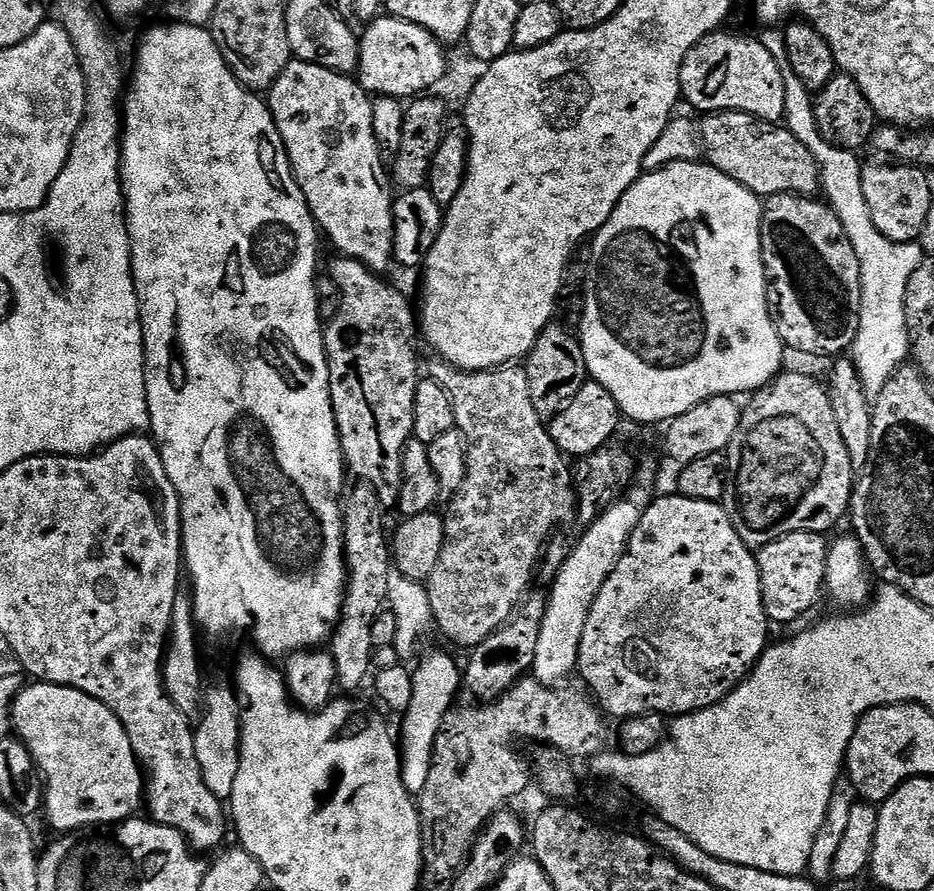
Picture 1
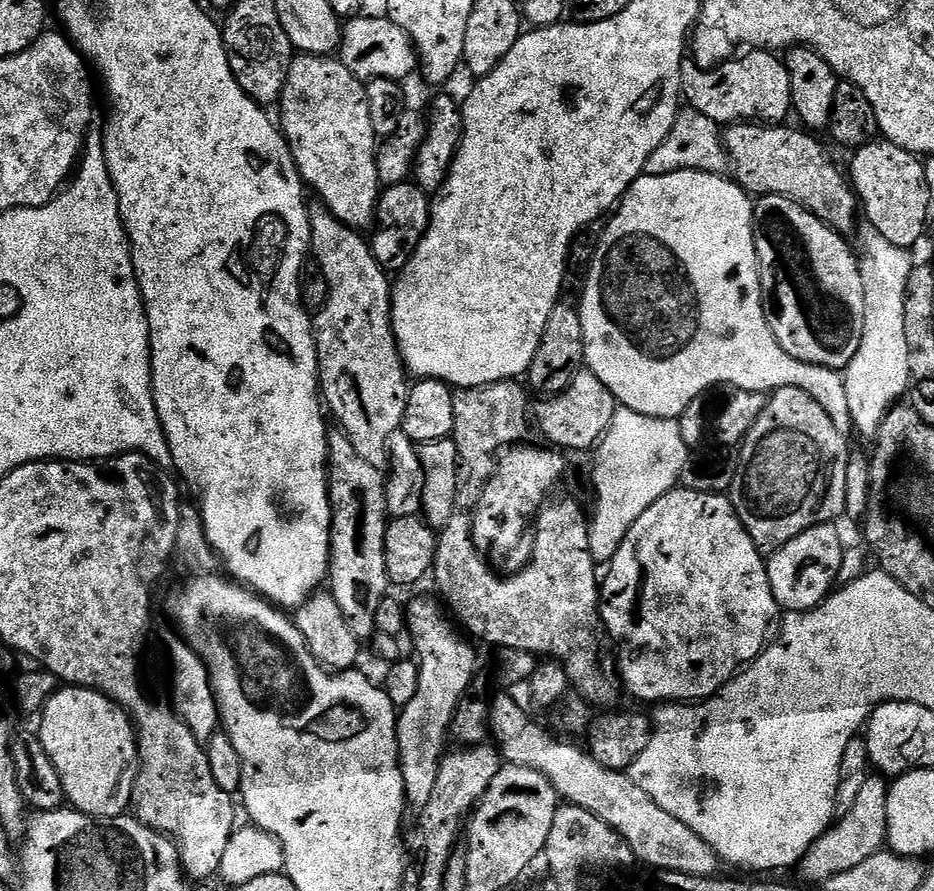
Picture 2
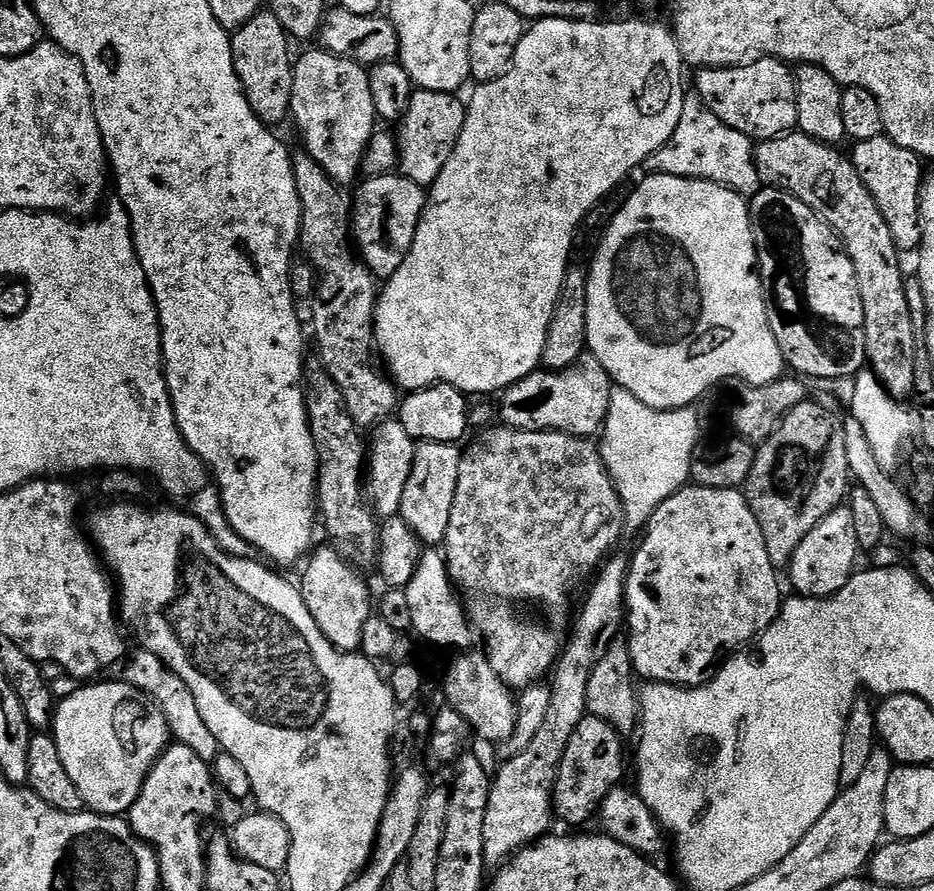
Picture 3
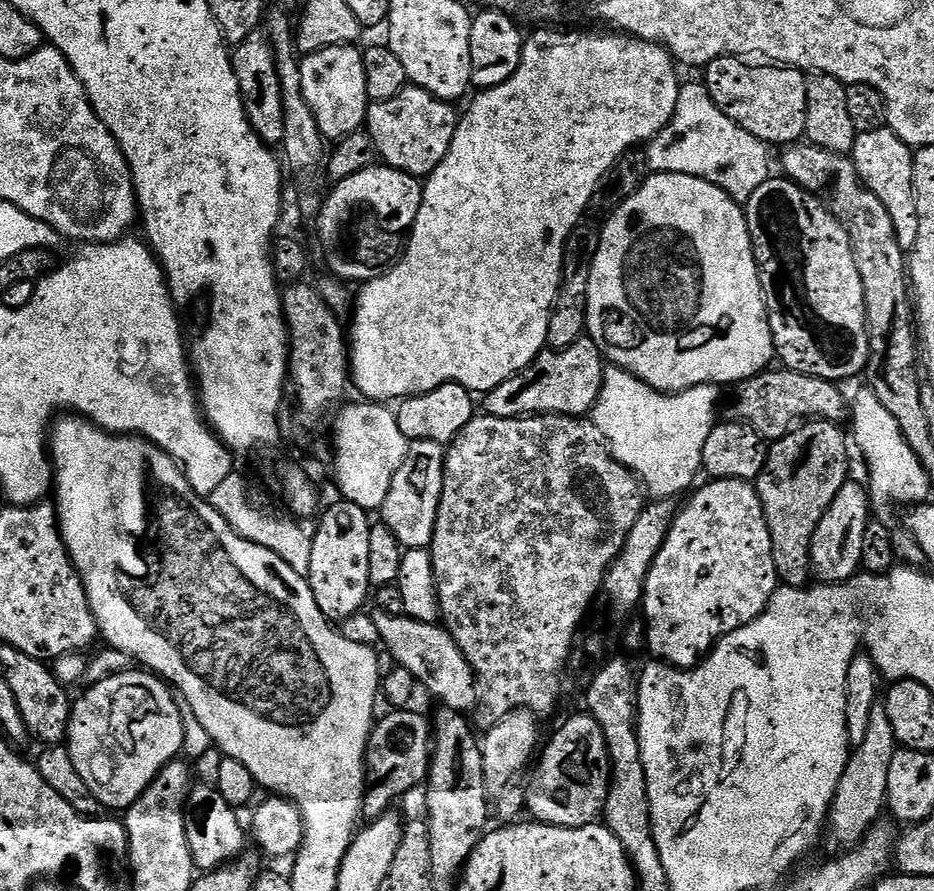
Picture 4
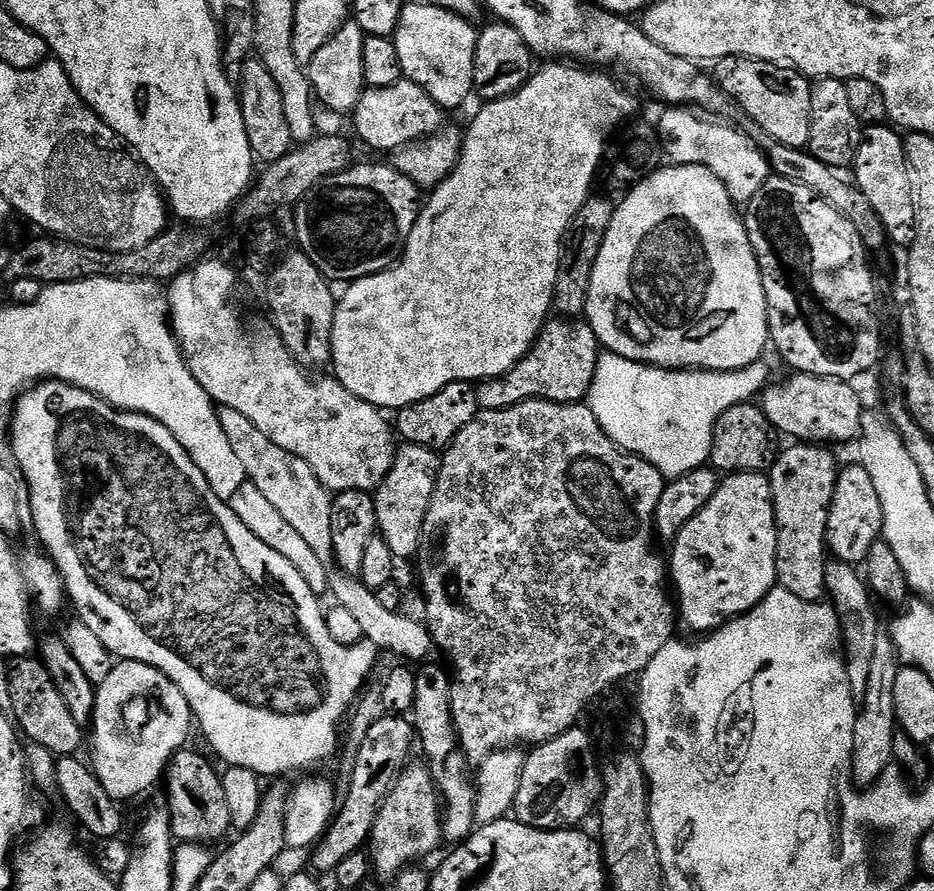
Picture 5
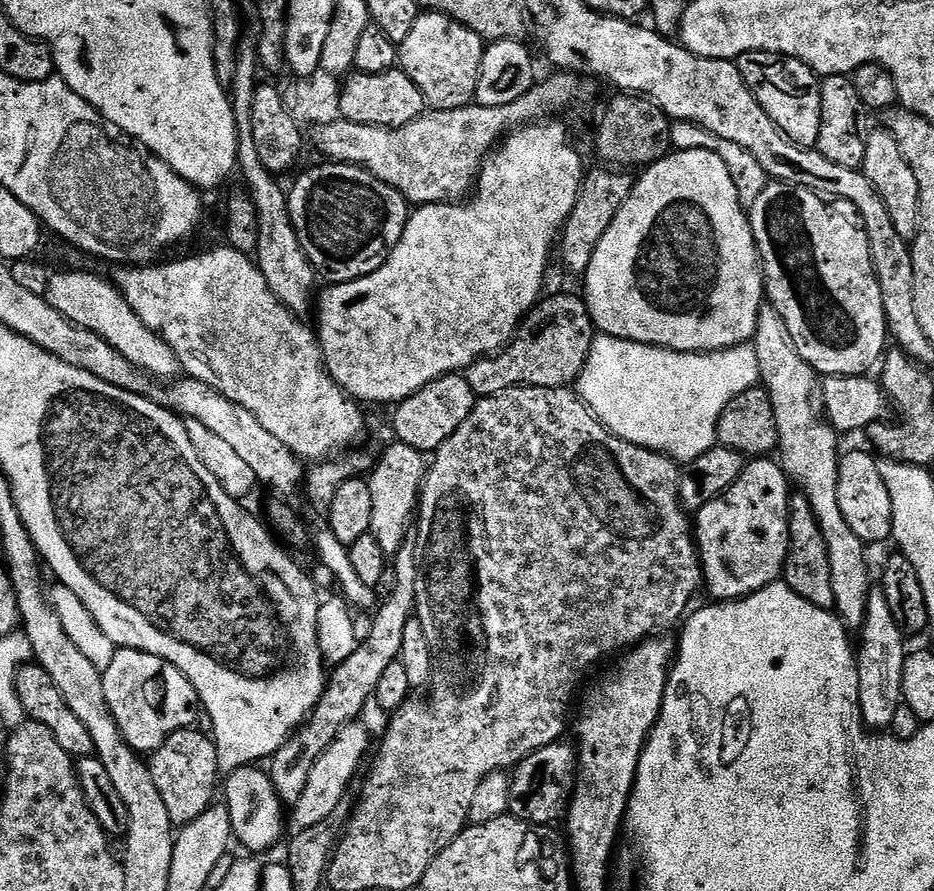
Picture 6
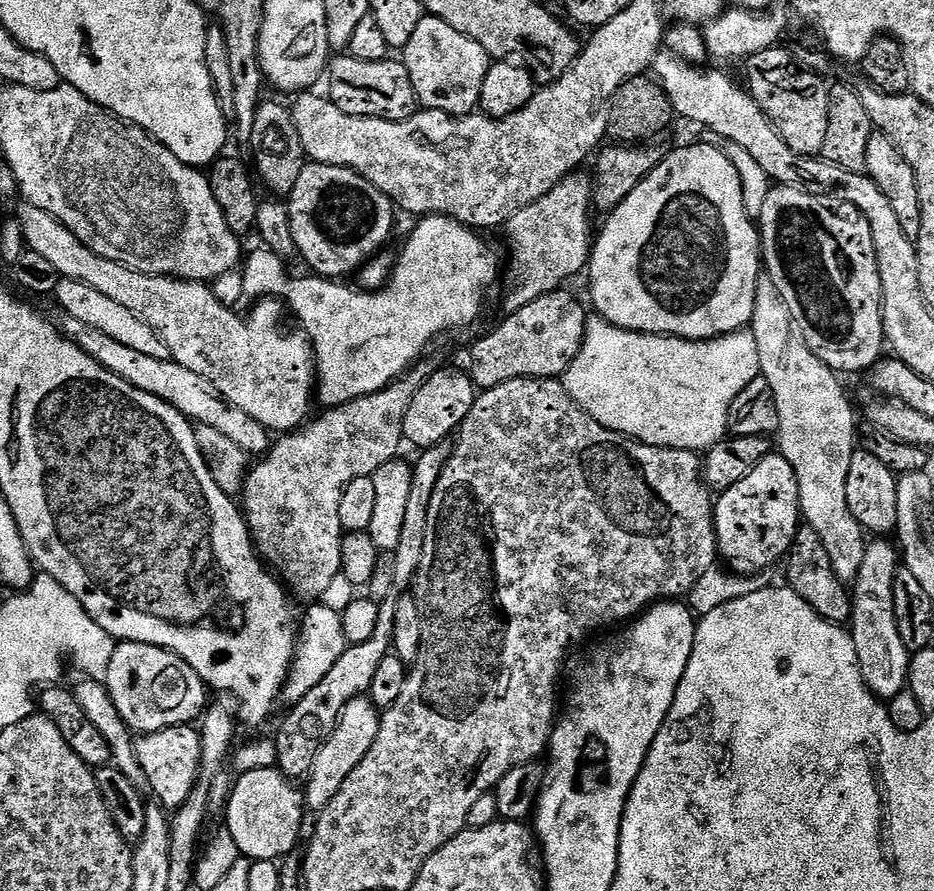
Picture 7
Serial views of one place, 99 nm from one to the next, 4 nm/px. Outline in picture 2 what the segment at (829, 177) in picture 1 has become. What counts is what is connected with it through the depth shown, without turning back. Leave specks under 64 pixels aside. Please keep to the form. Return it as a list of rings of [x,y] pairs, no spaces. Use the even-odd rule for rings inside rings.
[[[867,233],[864,252],[868,255],[862,264],[864,273],[864,333],[858,354],[843,369],[853,427],[868,438],[880,431],[884,417],[900,400],[909,395],[912,383],[910,350],[904,329],[904,291],[914,267],[913,253],[907,248],[886,244],[879,234]]]

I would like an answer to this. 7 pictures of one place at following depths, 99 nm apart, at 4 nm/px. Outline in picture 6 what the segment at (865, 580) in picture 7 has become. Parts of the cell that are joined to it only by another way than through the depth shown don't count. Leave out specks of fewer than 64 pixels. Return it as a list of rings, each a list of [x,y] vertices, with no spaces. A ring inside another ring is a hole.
[[[879,586],[868,593],[866,602],[866,618],[864,627],[859,631],[858,655],[858,698],[860,713],[865,725],[872,730],[891,729],[894,714],[902,707],[902,666],[906,655],[906,637],[898,630],[898,622],[894,622],[894,614],[890,614],[890,605],[886,603],[886,594]]]

